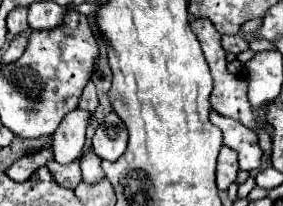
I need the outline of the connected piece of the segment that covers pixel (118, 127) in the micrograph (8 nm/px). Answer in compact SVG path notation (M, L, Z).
M110 112L104 116L102 124L96 128L94 136L92 136L92 150L100 156L100 158L120 158L120 154L124 152L124 146L128 142L128 130L124 126L124 122L120 122L120 118Z

